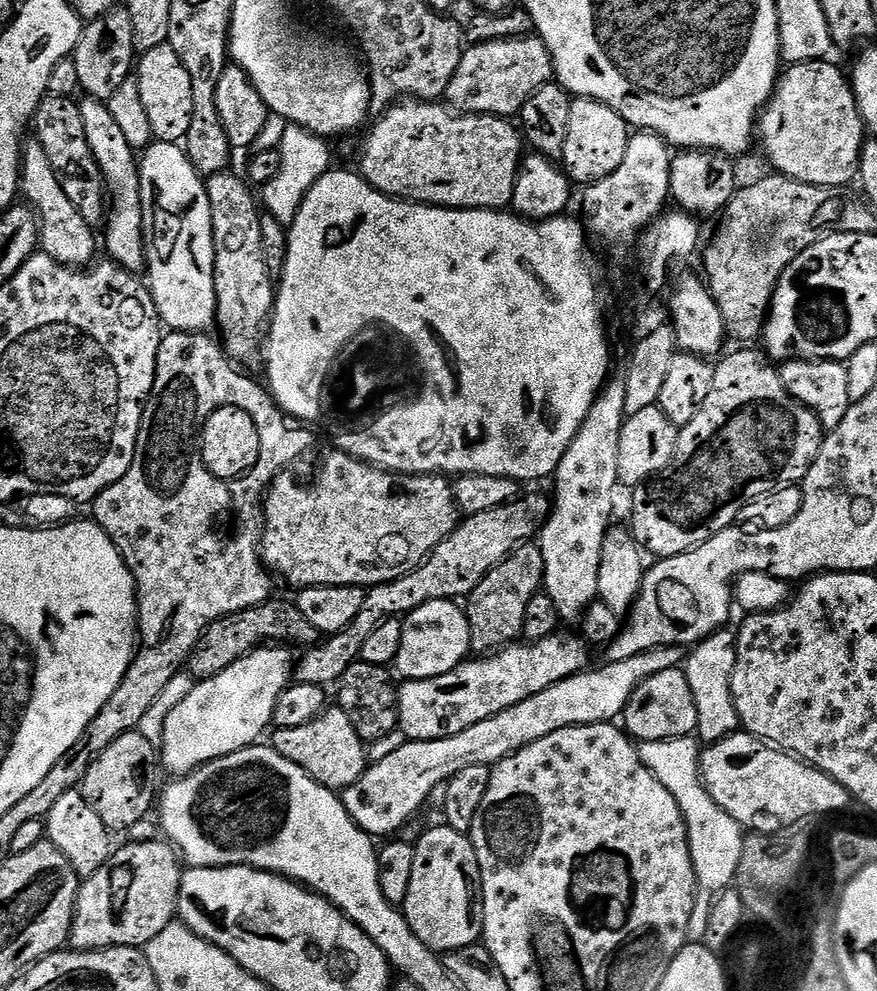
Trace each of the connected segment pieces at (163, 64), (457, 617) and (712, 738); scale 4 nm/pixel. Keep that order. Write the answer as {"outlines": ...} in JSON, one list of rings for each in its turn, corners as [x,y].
{"outlines":[[[[166,43],[143,53],[135,65],[134,74],[138,78],[138,90],[142,93],[146,115],[150,117],[153,137],[162,144],[183,142],[194,114],[194,86],[190,86],[190,74],[186,74],[186,66],[182,66],[178,54],[174,54],[174,46]]],[[[435,600],[424,603],[403,619],[402,643],[394,665],[403,679],[440,677],[469,657],[472,647],[469,620],[463,607],[458,605],[455,601]]],[[[721,630],[701,640],[689,651],[692,652],[689,656],[687,653],[682,664],[686,682],[690,682],[690,690],[694,694],[694,706],[698,706],[698,726],[695,735],[705,745],[716,744],[722,738],[733,736],[734,733],[741,731],[738,710],[734,706],[732,693],[736,661],[736,632],[728,631]]]]}

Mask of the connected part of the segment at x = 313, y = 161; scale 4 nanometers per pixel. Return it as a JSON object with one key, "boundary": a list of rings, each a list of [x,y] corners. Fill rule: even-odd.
{"boundary":[[[288,124],[285,129],[280,136],[280,144],[278,143],[280,154],[278,174],[274,174],[270,182],[262,185],[262,208],[265,213],[272,215],[281,224],[290,226],[294,218],[298,218],[298,210],[306,194],[310,194],[314,182],[318,182],[318,178],[326,175],[333,164],[332,152],[328,149],[329,141],[325,137],[316,136],[297,124]]]}

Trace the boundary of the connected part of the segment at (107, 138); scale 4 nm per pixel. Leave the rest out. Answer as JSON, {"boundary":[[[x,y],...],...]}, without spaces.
{"boundary":[[[84,96],[79,101],[82,114],[82,130],[86,133],[86,146],[94,154],[100,173],[104,176],[106,196],[110,201],[110,211],[106,216],[106,227],[102,232],[102,248],[107,259],[120,265],[128,272],[143,273],[146,268],[144,254],[144,219],[142,218],[142,198],[140,197],[140,160],[137,149],[126,142],[123,131],[116,119],[110,115],[110,106],[93,96]]]}

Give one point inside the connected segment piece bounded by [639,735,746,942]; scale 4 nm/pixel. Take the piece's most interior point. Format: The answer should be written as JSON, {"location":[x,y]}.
{"location":[716,840]}

